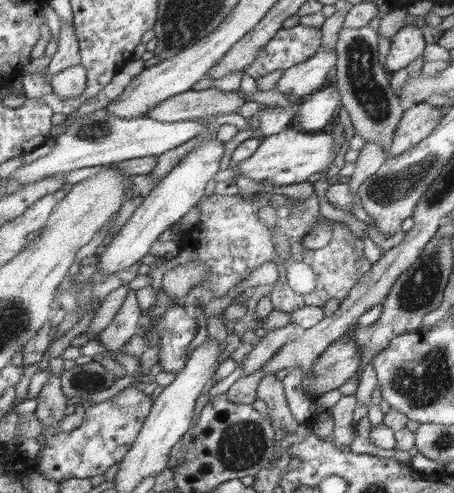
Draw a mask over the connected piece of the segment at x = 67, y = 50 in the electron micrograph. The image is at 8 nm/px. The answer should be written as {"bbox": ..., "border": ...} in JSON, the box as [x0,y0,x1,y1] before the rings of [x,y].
{"bbox":[44,23,81,82],"border":[[[62,23],[60,37],[58,37],[58,49],[51,58],[49,66],[46,67],[44,78],[51,82],[58,72],[66,71],[68,68],[81,65],[80,45],[75,35],[74,24]]]}

